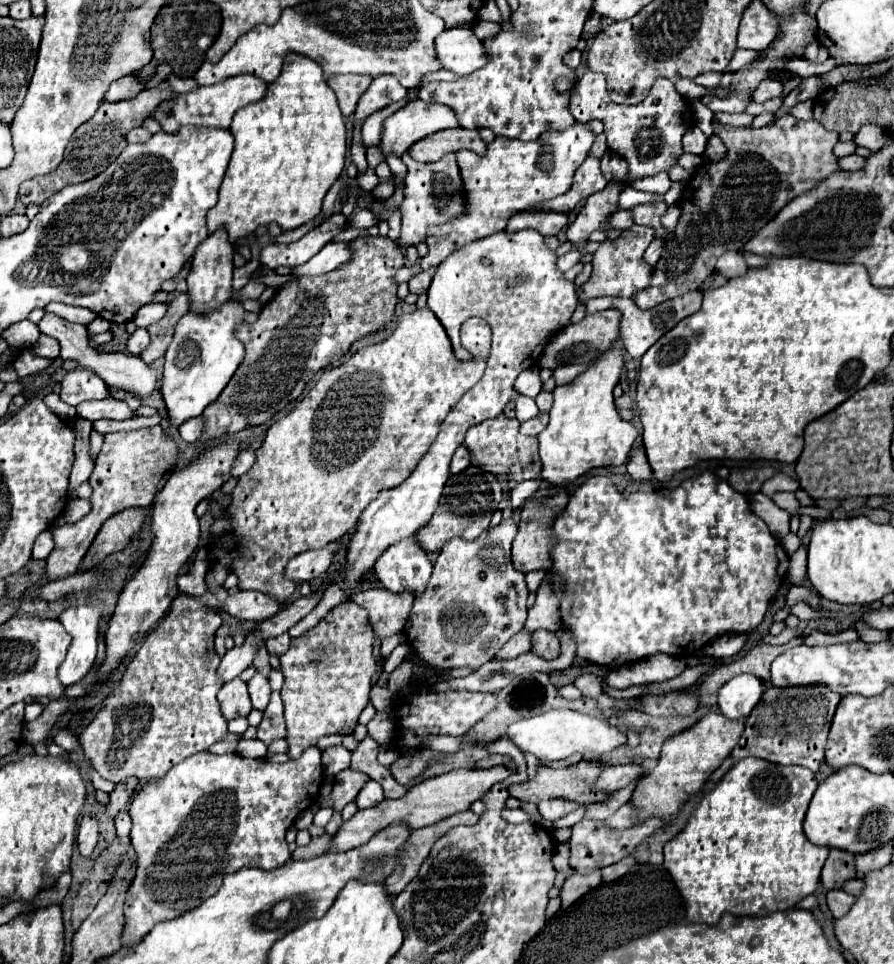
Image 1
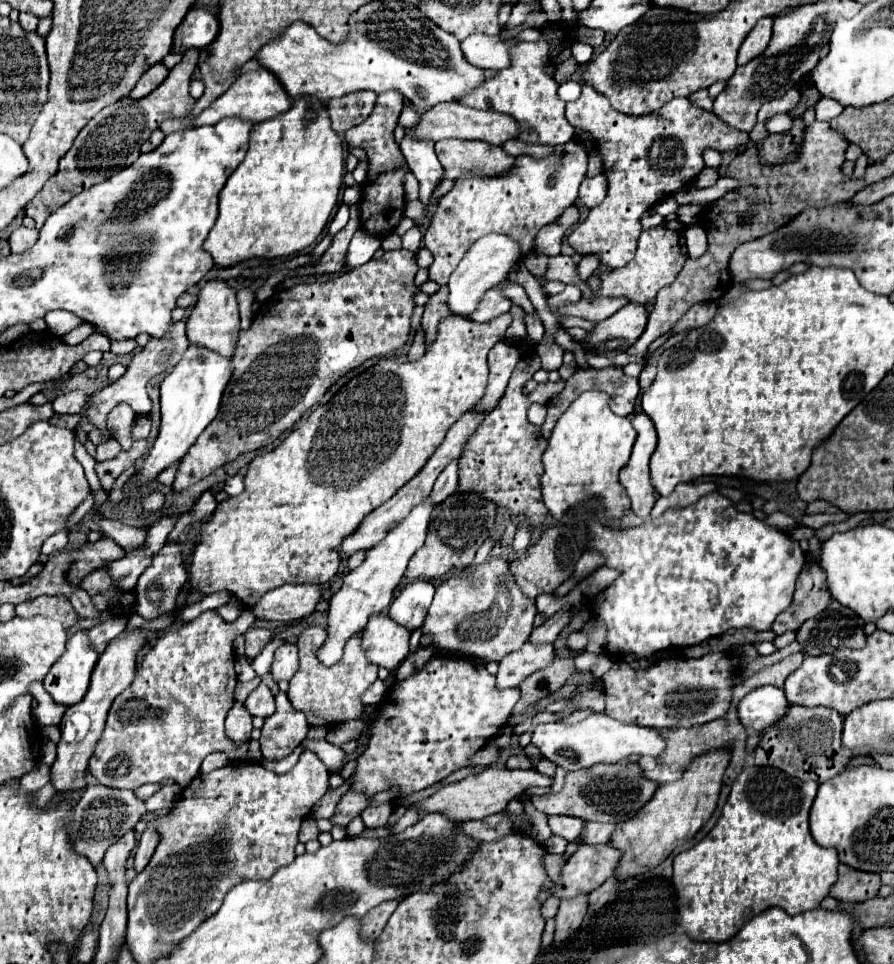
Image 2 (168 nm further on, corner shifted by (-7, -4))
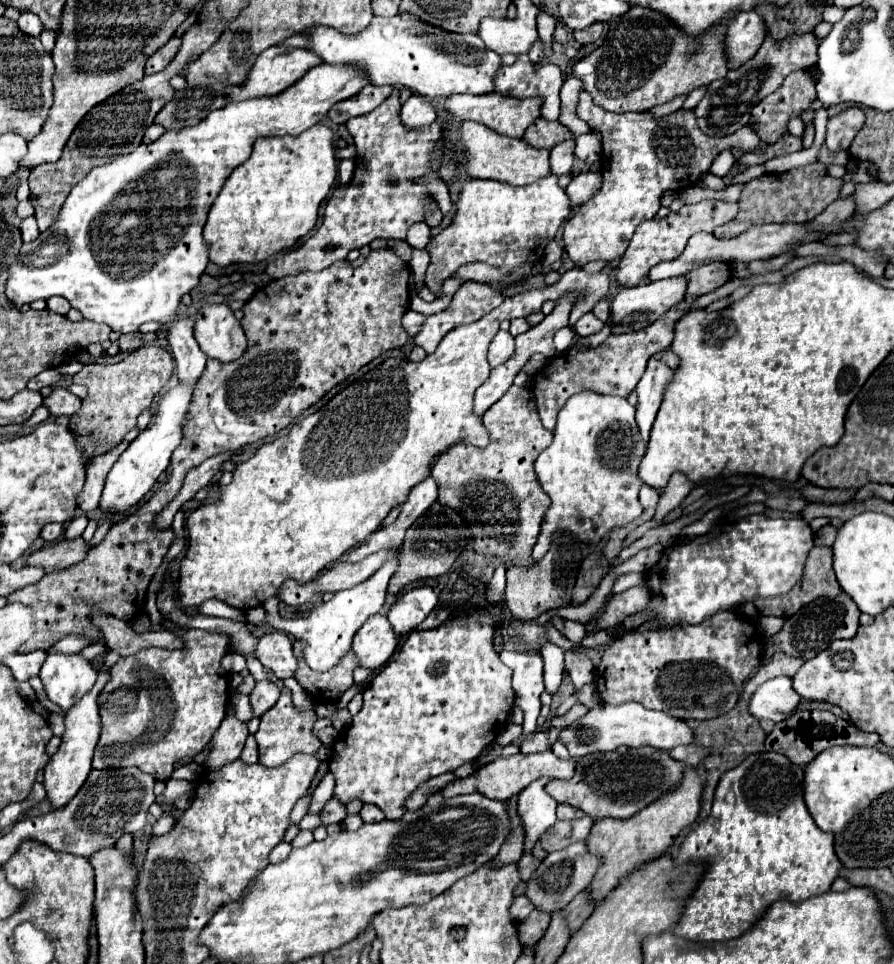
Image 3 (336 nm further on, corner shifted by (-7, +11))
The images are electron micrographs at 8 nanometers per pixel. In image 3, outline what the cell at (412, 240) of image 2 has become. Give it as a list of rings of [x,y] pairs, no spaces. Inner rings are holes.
[[[419,222],[419,224],[413,224],[407,232],[407,244],[411,248],[425,248],[431,240],[431,228],[425,224],[425,222]]]

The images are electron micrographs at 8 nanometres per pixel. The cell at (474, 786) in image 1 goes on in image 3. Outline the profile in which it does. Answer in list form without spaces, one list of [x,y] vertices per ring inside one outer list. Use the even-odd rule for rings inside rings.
[[[551,750],[547,752],[539,752],[539,754],[515,754],[515,756],[507,756],[507,758],[497,758],[493,762],[489,762],[487,766],[479,768],[475,774],[471,774],[469,778],[461,778],[451,782],[447,788],[443,788],[443,796],[453,798],[457,794],[485,794],[491,796],[495,800],[509,800],[511,796],[517,796],[521,790],[525,790],[533,780],[545,776],[545,778],[561,778],[561,780],[571,780],[575,774],[575,760],[561,760],[557,758]]]

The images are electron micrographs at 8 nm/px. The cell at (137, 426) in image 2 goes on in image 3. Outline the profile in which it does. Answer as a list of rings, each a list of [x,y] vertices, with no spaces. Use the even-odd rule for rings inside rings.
[[[141,346],[115,364],[85,364],[83,370],[73,376],[73,382],[87,386],[89,394],[81,410],[69,418],[69,428],[83,454],[83,462],[91,464],[97,456],[117,448],[123,436],[137,426],[137,416],[151,406],[171,376],[173,356],[161,346]]]

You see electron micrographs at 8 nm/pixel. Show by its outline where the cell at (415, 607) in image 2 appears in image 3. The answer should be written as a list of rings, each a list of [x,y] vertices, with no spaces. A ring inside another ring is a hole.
[[[429,586],[413,588],[397,598],[397,602],[389,608],[387,618],[397,636],[405,636],[429,616],[429,612],[437,606],[437,594]]]

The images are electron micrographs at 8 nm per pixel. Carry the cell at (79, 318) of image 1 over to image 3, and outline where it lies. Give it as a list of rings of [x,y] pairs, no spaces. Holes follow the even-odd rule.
[[[49,298],[47,300],[47,308],[49,310],[53,310],[53,312],[57,312],[57,314],[67,314],[69,312],[69,308],[71,308],[71,304],[67,304],[67,300],[63,300],[63,298]]]

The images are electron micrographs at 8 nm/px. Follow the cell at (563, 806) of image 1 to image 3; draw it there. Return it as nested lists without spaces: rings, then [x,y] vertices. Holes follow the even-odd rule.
[[[567,804],[557,806],[557,820],[575,820],[575,818],[583,818],[583,816],[585,816],[583,812],[579,812],[579,810],[575,810],[575,808],[567,806]]]

